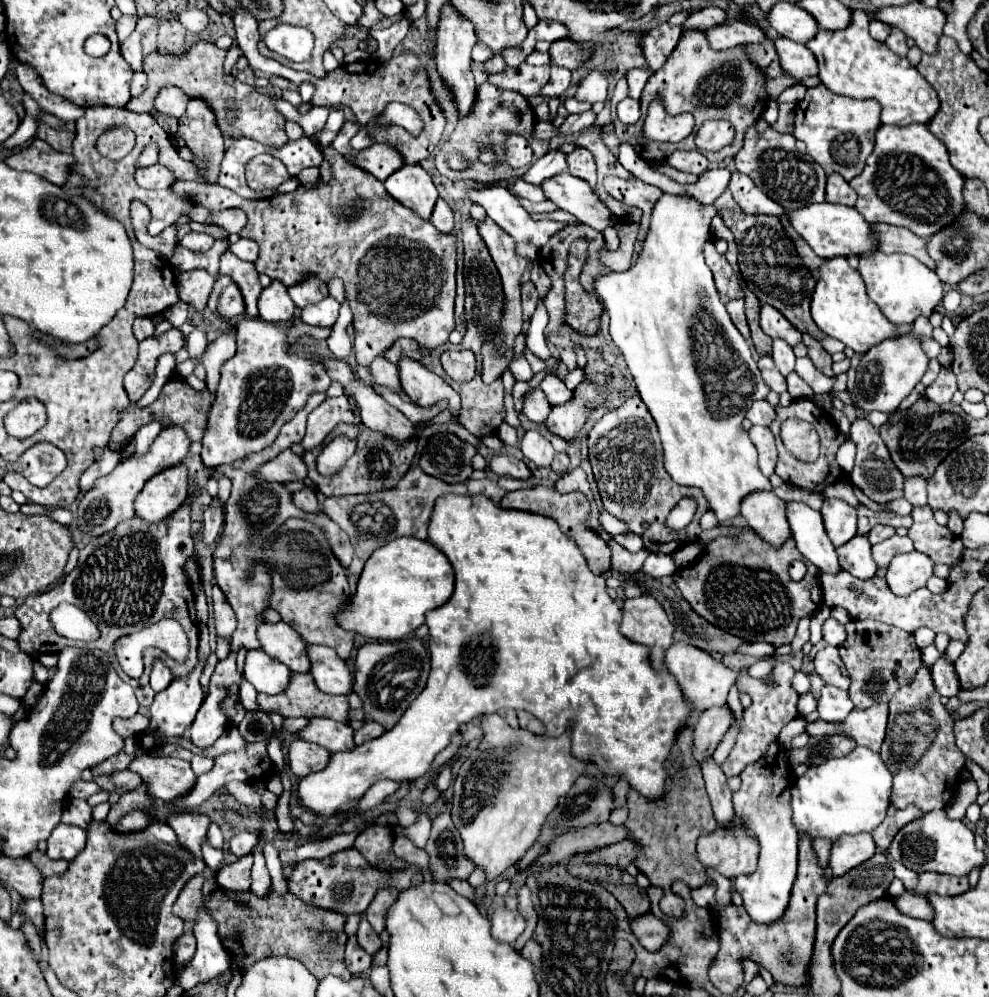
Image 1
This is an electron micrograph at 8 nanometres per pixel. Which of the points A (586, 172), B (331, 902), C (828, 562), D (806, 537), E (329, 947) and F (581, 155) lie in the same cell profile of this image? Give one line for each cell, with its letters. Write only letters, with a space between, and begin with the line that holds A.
A F
B
C D
E

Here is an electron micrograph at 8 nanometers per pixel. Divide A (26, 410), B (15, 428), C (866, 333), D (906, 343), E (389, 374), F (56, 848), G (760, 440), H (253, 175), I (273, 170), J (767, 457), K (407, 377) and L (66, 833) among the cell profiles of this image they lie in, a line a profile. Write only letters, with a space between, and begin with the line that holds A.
A B
C
D
E
F L
G J
H I
K

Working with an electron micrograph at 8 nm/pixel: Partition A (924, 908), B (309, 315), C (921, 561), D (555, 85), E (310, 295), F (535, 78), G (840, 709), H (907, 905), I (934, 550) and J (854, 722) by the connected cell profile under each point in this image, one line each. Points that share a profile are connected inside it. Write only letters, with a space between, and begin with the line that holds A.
A H
B
C
D
E
F
G
I
J

